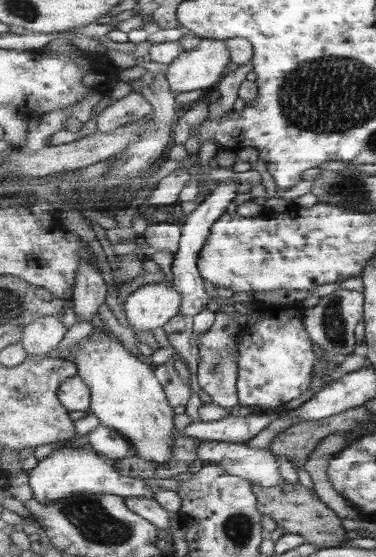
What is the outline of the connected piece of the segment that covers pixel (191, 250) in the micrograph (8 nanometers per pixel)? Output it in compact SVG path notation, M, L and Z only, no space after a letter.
M236 179L222 180L214 192L208 194L193 212L183 218L180 249L176 255L173 255L174 259L171 266L173 286L183 296L183 305L180 308L182 315L194 318L195 315L206 309L206 305L210 301L210 295L208 295L206 285L204 285L205 279L200 273L197 261L200 259L202 249L206 246L208 237L210 237L211 227L223 216L224 212L233 209L232 201L238 197L238 185L240 183Z

